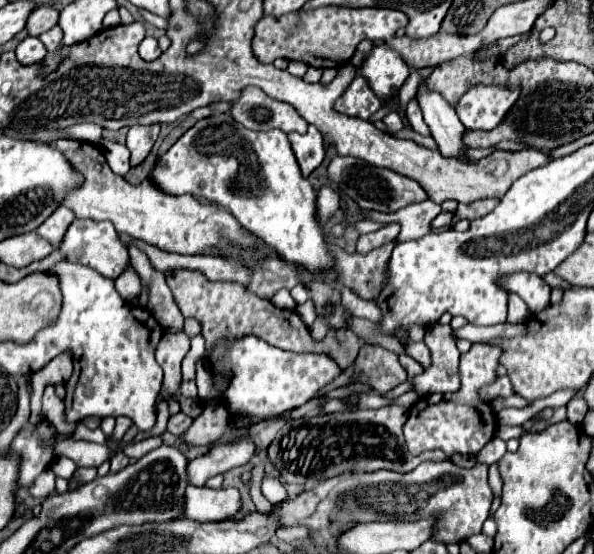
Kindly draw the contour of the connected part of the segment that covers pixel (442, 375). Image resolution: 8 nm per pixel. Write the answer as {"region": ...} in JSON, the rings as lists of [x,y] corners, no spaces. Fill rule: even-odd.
{"region":[[[432,325],[426,329],[424,342],[432,351],[432,367],[426,369],[422,375],[414,377],[414,387],[420,395],[432,393],[454,393],[460,389],[460,377],[454,375],[458,371],[460,353],[456,349],[456,339],[452,337],[450,325]]]}

